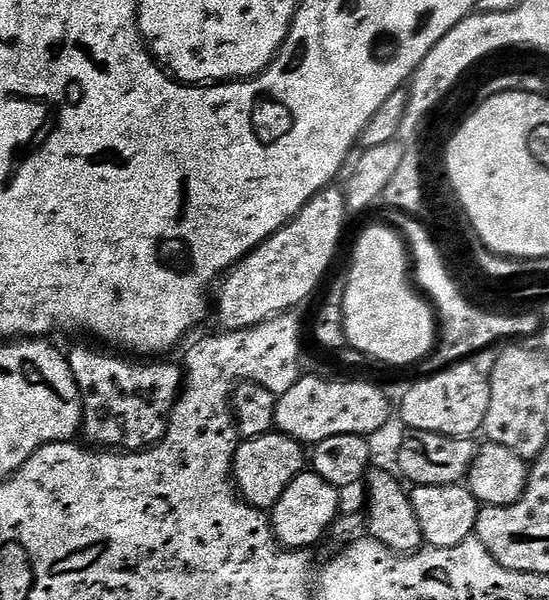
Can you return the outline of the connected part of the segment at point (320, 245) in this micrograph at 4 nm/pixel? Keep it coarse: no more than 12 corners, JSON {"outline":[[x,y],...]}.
{"outline":[[319,192],[216,288],[242,331],[297,309],[328,273],[346,192]]}

